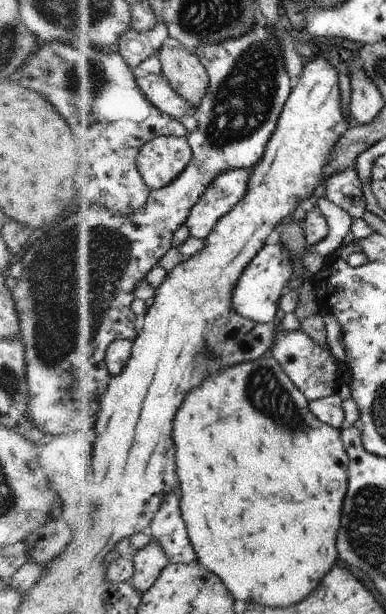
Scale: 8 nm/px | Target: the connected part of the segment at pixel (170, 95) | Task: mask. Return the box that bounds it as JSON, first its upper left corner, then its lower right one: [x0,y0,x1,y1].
[138,73,199,120]

